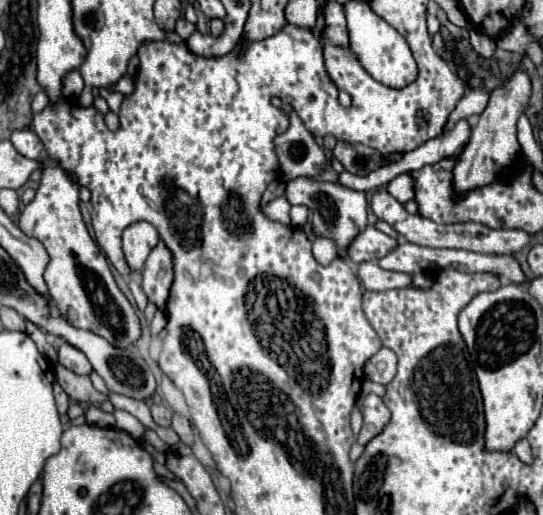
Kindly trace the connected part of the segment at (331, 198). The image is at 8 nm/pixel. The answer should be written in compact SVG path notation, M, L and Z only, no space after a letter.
M297 177L287 183L285 197L291 205L307 205L315 213L313 221L313 233L319 237L329 237L337 243L339 251L345 251L349 247L349 241L357 237L367 227L367 199L365 193L347 189L339 183L323 183L309 177Z

